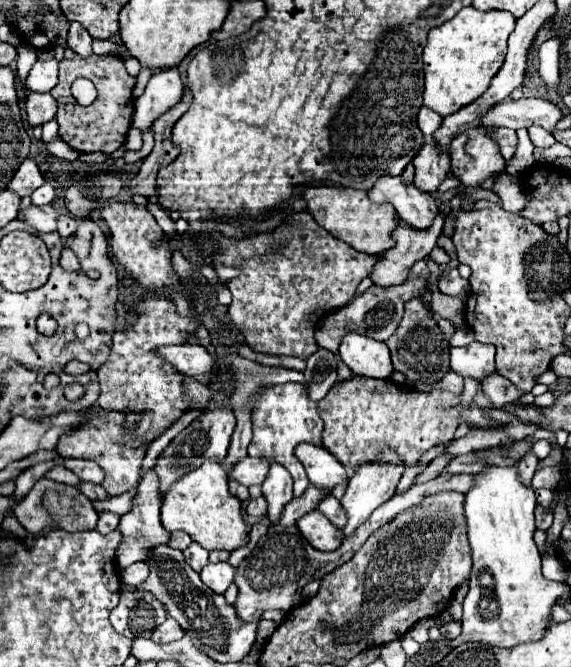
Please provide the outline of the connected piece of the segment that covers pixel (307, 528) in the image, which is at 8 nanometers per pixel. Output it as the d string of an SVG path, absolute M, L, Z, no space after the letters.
M312 510L308 514L304 514L298 522L296 522L298 530L302 532L302 536L316 548L322 552L332 552L338 550L344 536L342 530L336 528L320 510Z

